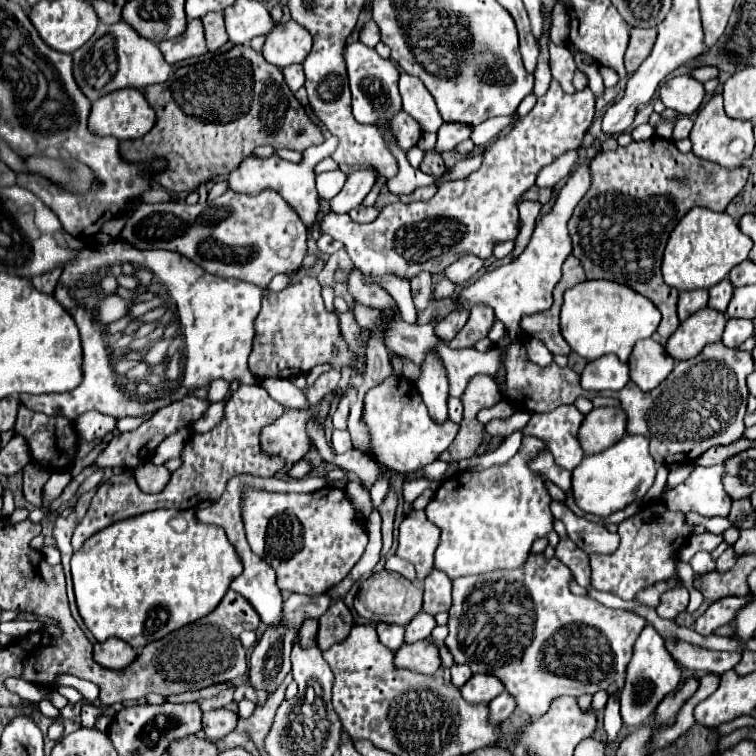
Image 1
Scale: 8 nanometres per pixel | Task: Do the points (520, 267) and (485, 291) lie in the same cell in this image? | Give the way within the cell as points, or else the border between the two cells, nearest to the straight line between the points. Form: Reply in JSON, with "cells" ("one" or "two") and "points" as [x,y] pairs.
{"cells":"one","points":[[502,274]]}

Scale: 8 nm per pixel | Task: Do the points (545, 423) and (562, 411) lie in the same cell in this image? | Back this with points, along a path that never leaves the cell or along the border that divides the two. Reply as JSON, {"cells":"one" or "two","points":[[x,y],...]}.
{"cells":"one","points":[[552,416]]}

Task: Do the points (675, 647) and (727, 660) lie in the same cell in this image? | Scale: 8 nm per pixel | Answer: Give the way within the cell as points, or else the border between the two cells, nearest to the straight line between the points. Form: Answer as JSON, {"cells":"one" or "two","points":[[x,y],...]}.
{"cells":"one","points":[[711,667]]}

